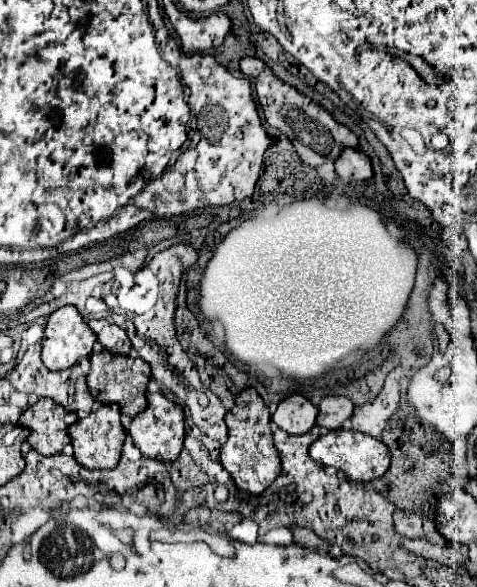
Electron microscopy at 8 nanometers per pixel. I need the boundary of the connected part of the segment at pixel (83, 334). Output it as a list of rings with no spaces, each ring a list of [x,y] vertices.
[[[65,305],[49,315],[43,335],[43,363],[51,371],[73,367],[79,359],[89,357],[97,335],[89,329],[77,307]]]

